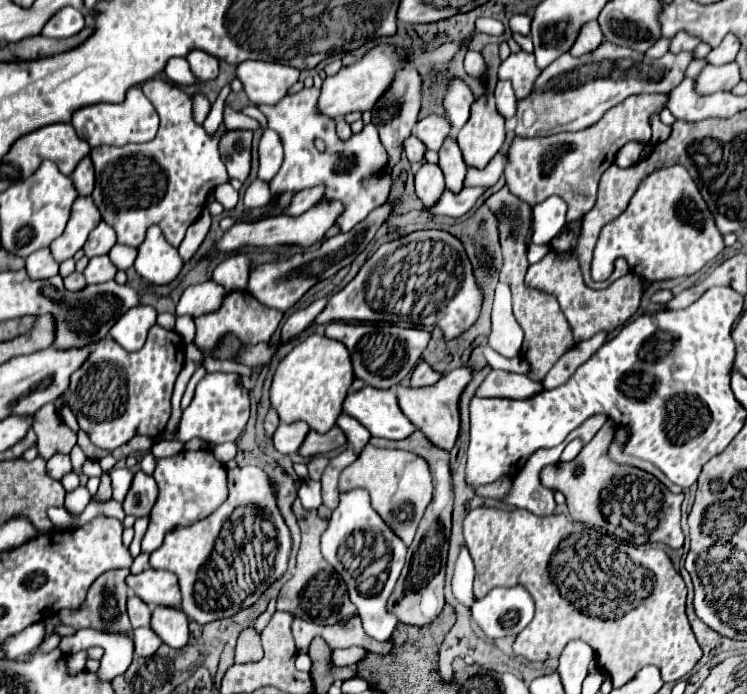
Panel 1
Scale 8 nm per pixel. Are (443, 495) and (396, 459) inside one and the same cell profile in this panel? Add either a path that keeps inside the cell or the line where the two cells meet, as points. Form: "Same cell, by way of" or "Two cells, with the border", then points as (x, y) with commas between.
Two cells, with the border (369, 443), (380, 448), (407, 450), (425, 458), (426, 462), (428, 462), (433, 478), (434, 496), (432, 496), (431, 502), (428, 504), (418, 526)

